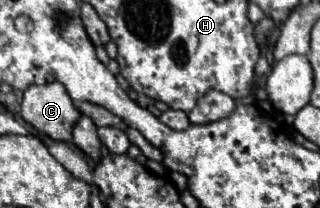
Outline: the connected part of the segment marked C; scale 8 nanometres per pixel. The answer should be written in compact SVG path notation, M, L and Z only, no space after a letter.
M48 82L24 90L20 116L50 138L70 142L80 112L76 112L72 98L60 82Z

